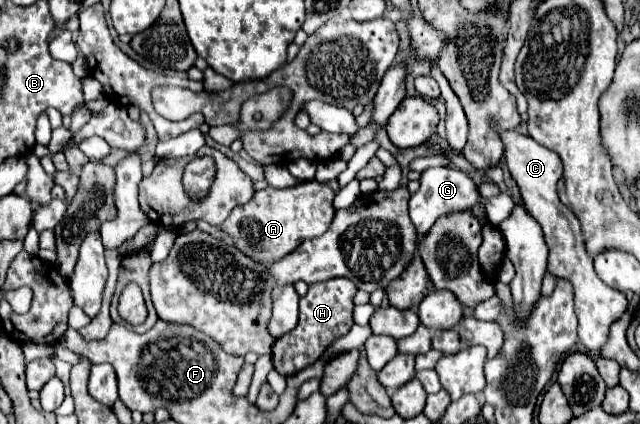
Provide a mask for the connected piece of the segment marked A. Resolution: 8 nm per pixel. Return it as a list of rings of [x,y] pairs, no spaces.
[[[301,181],[289,189],[267,187],[257,191],[249,203],[237,205],[221,223],[221,231],[229,235],[233,245],[259,263],[275,263],[295,251],[299,243],[323,235],[335,215],[335,191],[319,181]]]

